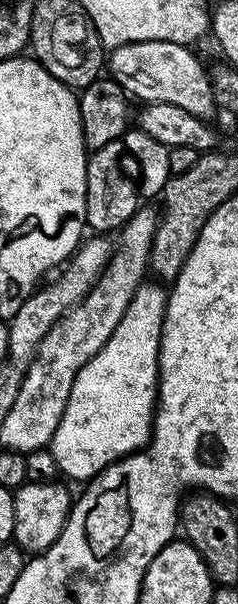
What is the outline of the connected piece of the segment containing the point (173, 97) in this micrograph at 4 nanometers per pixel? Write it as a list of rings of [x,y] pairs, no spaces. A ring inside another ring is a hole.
[[[146,41],[115,47],[108,57],[108,71],[127,94],[145,104],[168,103],[210,121],[218,113],[212,80],[201,61],[187,44],[170,41]]]

